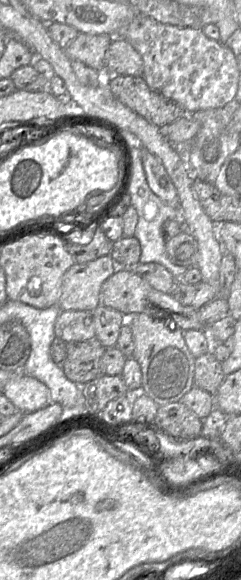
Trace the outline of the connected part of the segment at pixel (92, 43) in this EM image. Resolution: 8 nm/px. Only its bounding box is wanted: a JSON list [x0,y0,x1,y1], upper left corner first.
[65,33,114,71]

